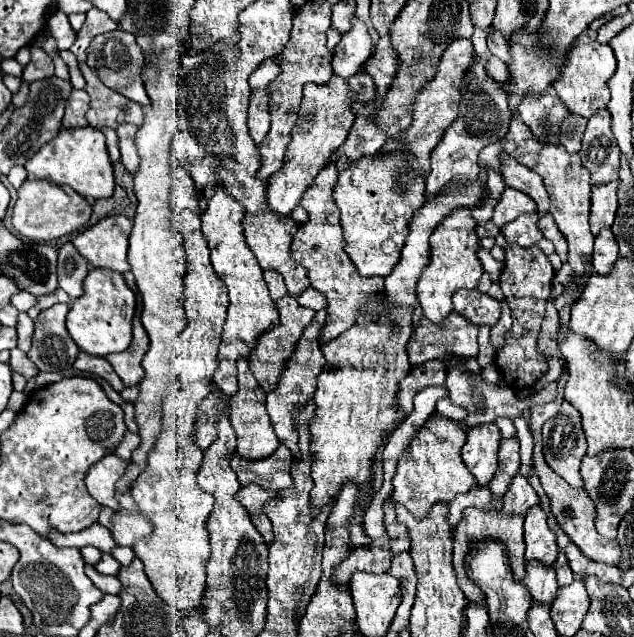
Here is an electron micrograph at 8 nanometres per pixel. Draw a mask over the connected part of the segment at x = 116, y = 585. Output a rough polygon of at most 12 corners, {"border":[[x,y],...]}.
{"border":[[85,566],[85,574],[105,592],[119,594],[117,576],[103,576],[93,566]]}

